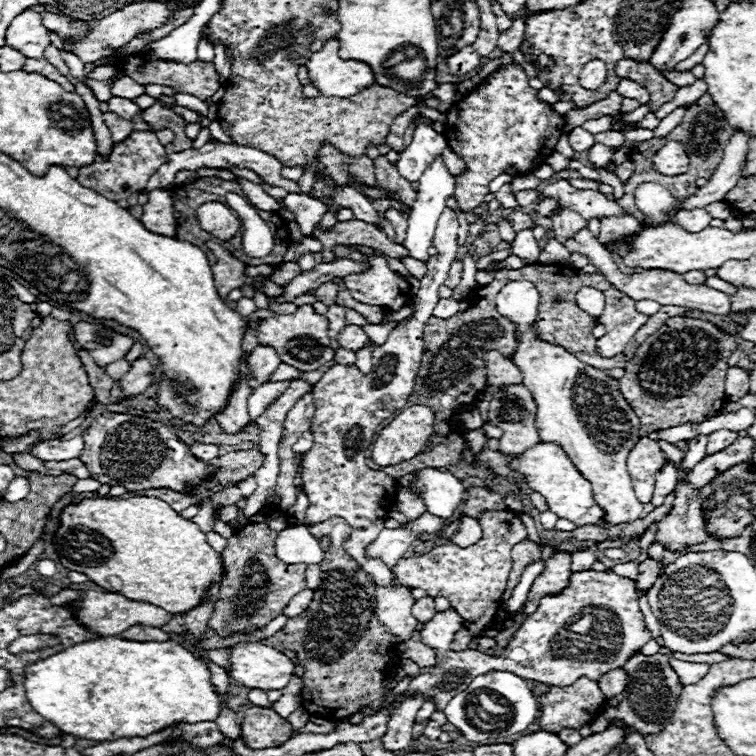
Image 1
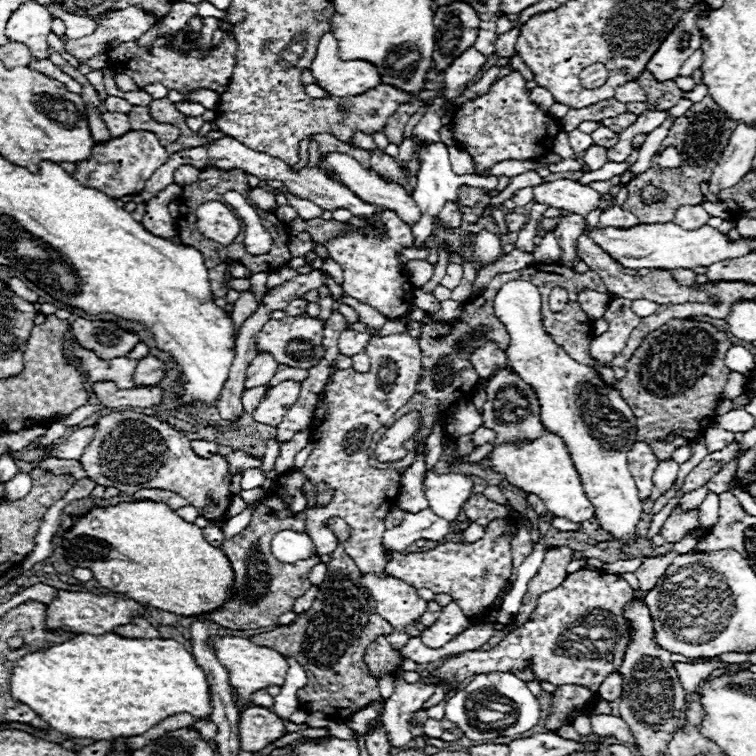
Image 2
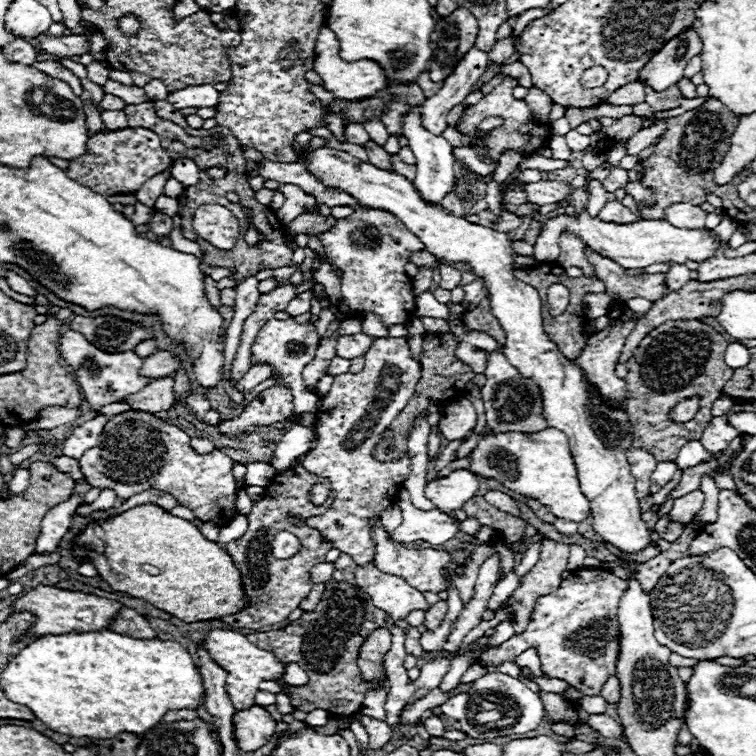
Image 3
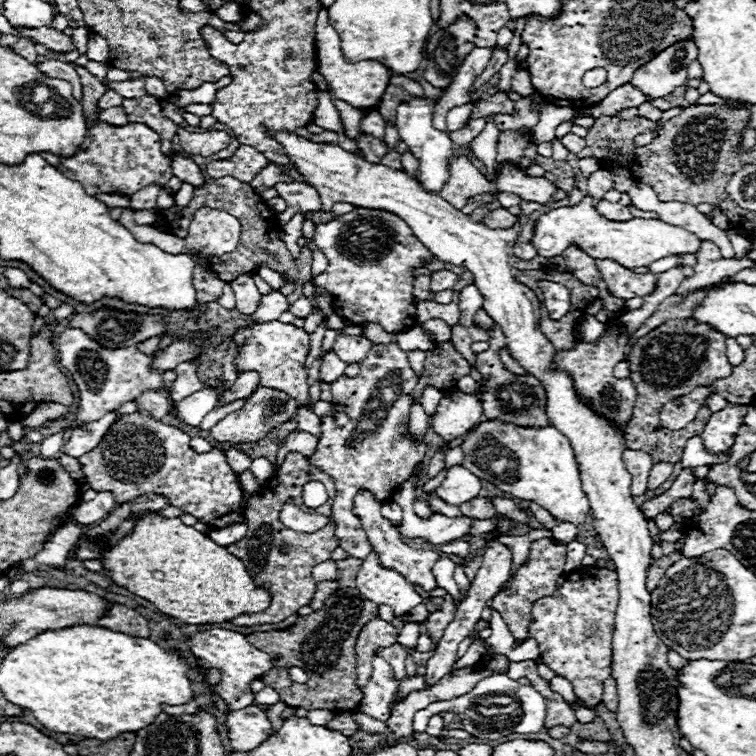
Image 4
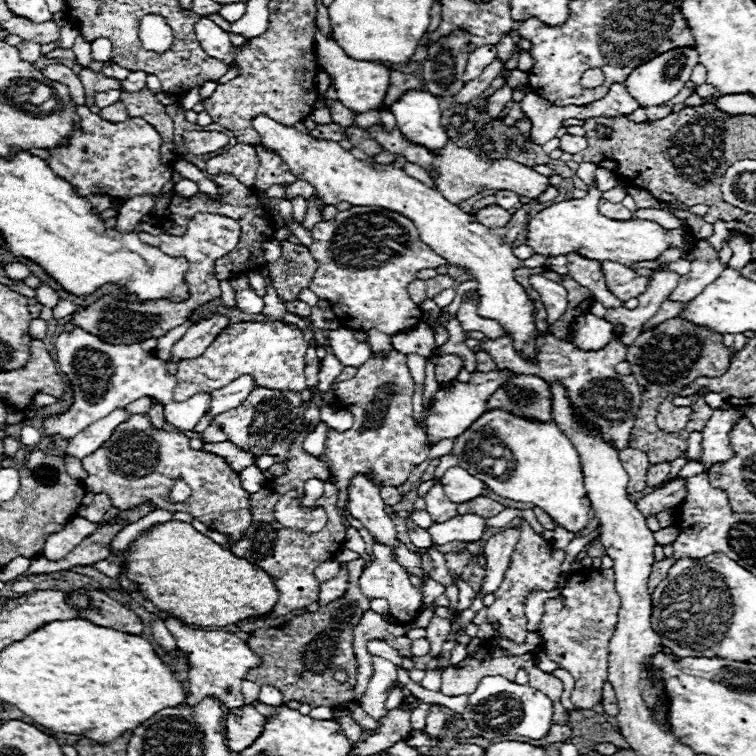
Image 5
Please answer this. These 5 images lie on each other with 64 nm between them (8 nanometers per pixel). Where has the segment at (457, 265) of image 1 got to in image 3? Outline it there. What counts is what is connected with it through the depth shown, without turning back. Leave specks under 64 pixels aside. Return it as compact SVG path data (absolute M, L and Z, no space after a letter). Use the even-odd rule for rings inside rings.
M440 266L438 268L438 288L444 288L444 290L452 290L460 284L460 272L454 270L452 266Z

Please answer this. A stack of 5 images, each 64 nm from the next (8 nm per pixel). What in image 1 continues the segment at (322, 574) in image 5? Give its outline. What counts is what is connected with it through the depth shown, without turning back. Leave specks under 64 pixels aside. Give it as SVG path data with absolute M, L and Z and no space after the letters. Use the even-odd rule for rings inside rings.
M311 564L306 570L306 584L308 588L316 588L318 584L322 581L322 570L320 565Z

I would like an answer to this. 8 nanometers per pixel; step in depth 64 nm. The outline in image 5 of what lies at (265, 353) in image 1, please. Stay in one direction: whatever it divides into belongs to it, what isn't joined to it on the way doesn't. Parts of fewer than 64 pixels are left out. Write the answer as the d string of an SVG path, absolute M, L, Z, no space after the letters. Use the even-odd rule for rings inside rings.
M240 376L232 380L228 386L218 388L216 392L210 394L210 408L206 414L218 416L220 412L236 408L240 402L246 400L246 396L254 390L254 382L250 376Z

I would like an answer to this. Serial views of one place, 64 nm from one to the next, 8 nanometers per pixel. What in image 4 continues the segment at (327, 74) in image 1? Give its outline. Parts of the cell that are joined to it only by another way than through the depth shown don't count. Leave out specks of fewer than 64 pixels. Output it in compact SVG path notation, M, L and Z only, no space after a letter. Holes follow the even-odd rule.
M320 6L318 20L316 20L316 70L328 80L330 90L336 94L336 98L348 102L350 106L358 110L370 110L376 108L384 96L384 90L390 80L390 70L376 62L376 60L360 60L360 62L348 62L340 50L340 38L336 30L328 22L328 8Z

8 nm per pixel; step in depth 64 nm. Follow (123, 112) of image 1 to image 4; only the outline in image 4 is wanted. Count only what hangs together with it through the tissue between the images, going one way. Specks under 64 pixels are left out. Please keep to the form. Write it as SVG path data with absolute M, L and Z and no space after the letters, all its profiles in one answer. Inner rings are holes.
M108 90L100 100L98 100L98 108L114 108L114 106L122 106L122 96L114 90Z

